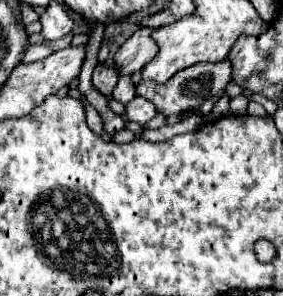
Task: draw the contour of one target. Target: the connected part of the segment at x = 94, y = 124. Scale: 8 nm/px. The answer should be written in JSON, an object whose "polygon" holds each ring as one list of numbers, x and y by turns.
{"polygon":[[84,102,84,108,86,108,86,120,88,120,90,130,96,132,96,134,102,134,102,132,104,132,104,124,102,124,100,114,98,114,98,112,88,104,88,102]]}

